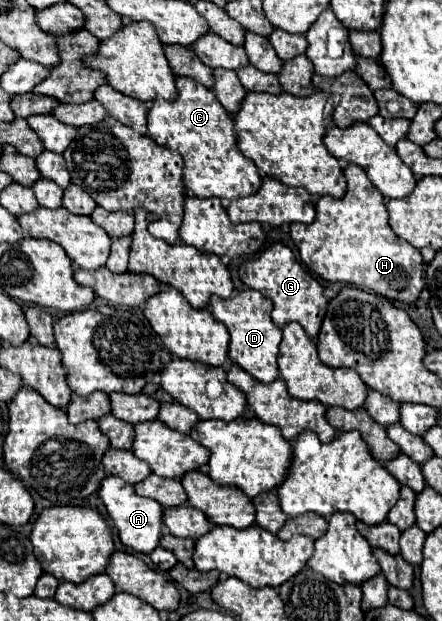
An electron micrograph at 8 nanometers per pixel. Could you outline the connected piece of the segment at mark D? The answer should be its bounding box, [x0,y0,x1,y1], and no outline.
[209,290,281,384]

